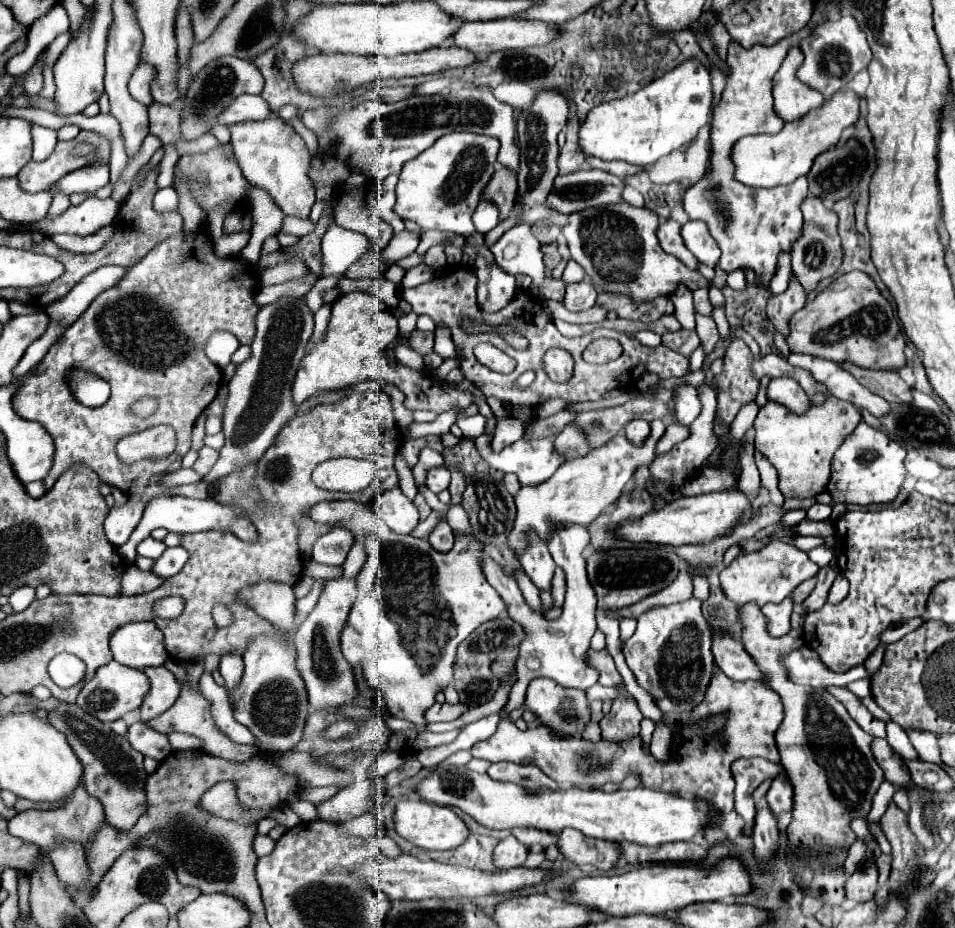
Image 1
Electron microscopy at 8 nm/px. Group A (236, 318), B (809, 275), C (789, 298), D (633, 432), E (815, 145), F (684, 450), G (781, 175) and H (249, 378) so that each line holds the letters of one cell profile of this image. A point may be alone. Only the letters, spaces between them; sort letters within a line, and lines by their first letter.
A
B
C
D
E G
F
H

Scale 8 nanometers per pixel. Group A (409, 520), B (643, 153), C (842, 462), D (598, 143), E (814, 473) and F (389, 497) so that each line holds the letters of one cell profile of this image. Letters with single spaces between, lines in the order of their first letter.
A F
B D
C
E

